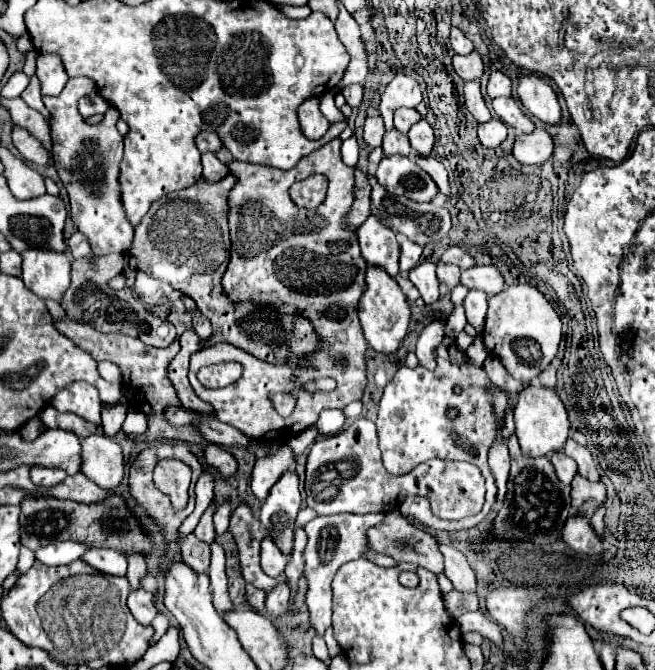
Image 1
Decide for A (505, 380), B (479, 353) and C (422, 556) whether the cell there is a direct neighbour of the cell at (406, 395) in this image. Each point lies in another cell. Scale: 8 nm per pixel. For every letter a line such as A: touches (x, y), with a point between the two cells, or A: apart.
A: touches (488, 376)
B: touches (471, 361)
C: touches (403, 515)

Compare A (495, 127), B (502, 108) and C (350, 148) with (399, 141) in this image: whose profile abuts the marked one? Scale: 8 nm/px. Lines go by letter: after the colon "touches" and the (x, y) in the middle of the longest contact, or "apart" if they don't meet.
A: apart
B: apart
C: apart

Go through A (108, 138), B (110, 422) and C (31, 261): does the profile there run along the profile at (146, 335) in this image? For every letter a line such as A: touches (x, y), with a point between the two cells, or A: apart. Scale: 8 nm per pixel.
A: touches (109, 253)
B: apart
C: touches (70, 281)

